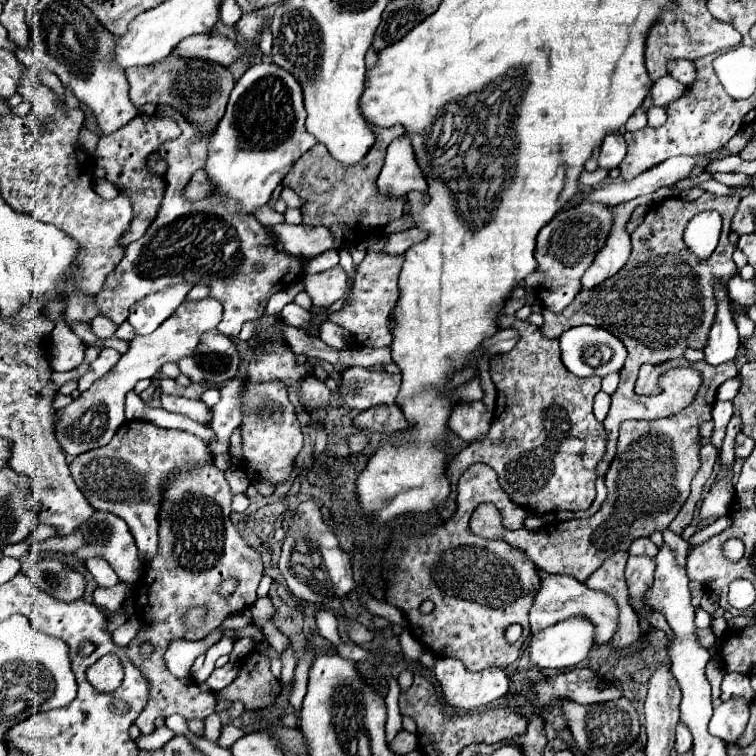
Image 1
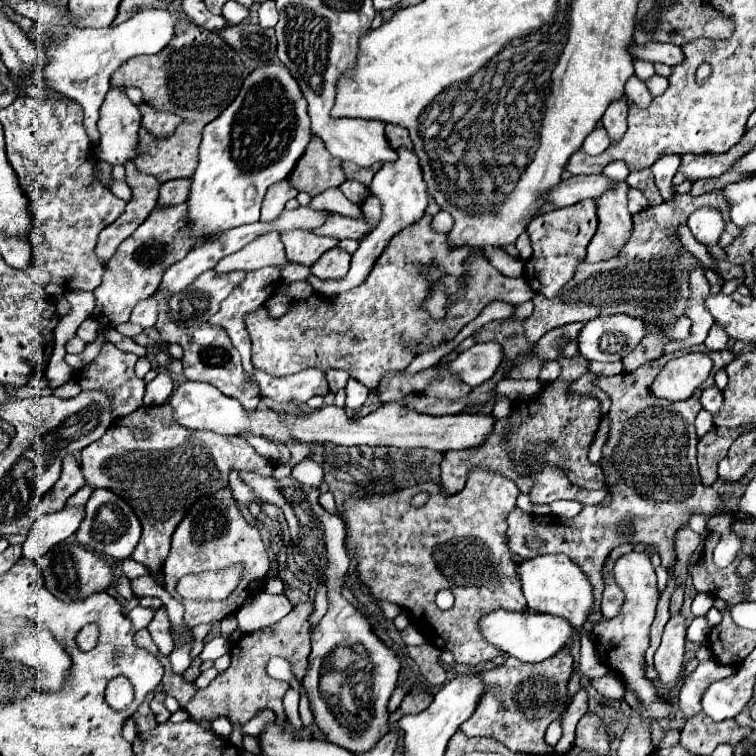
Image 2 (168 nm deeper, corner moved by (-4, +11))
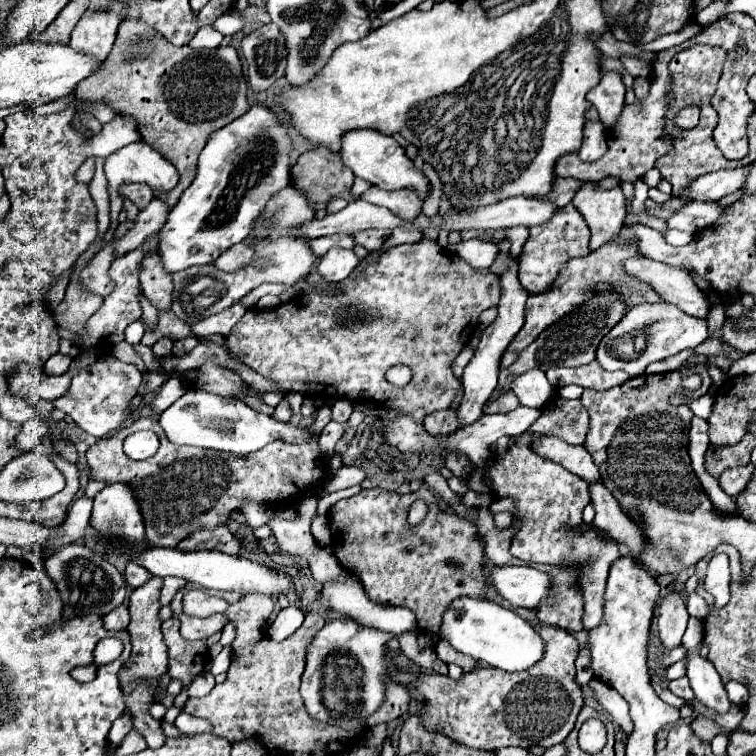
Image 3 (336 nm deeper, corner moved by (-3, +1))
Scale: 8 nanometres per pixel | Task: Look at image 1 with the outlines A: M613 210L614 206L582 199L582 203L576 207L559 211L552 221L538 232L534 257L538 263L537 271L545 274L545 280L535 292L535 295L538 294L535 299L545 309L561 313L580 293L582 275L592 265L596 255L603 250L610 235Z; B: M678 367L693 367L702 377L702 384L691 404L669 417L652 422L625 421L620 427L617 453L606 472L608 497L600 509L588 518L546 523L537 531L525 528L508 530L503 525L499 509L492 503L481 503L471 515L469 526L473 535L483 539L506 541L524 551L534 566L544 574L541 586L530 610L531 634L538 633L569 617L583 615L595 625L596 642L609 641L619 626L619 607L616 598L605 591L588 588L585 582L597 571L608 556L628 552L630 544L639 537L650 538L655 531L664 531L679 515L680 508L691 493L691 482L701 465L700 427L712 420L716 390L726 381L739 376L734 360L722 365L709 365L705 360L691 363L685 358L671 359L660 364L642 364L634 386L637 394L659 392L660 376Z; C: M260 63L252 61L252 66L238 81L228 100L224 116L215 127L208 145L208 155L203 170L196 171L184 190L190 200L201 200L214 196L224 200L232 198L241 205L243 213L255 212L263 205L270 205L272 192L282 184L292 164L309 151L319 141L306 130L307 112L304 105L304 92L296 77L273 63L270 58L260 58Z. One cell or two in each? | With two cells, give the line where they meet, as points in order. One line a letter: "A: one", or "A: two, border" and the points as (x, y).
A: one
B: two, border (544, 574), (568, 574), (584, 583)
C: two, border (203, 170), (216, 187), (214, 195)

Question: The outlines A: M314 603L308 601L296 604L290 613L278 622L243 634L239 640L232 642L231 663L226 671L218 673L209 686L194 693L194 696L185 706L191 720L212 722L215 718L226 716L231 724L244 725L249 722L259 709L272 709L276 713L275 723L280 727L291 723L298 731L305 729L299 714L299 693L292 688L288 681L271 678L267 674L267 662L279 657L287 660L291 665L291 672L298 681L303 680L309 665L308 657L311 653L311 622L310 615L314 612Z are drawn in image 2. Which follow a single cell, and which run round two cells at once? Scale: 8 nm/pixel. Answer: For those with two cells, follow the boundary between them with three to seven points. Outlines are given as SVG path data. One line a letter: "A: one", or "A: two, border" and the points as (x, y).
A: two, border (291, 687), (282, 698), (282, 705), (289, 722)

